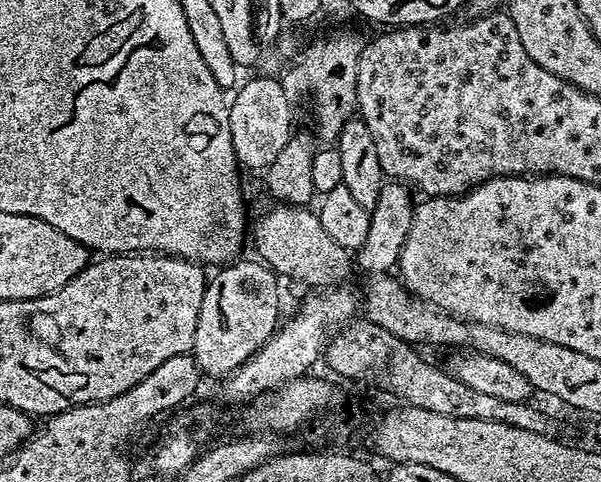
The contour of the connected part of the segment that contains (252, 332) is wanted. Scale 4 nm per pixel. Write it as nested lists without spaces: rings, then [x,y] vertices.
[[[243,259],[220,267],[216,271],[219,273],[208,279],[207,289],[201,298],[201,314],[197,318],[197,334],[193,338],[191,352],[204,377],[226,378],[237,371],[253,353],[263,347],[281,320],[280,277],[258,259]]]

